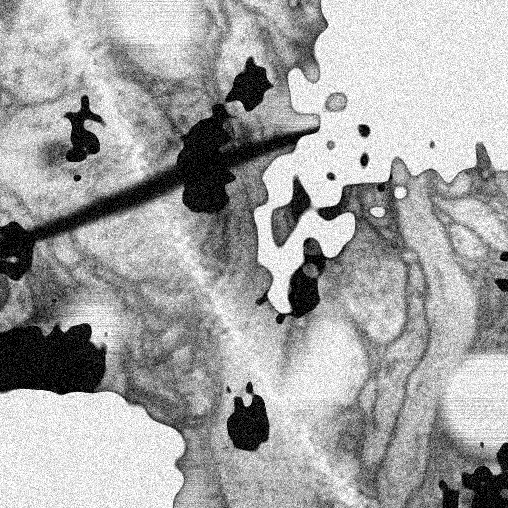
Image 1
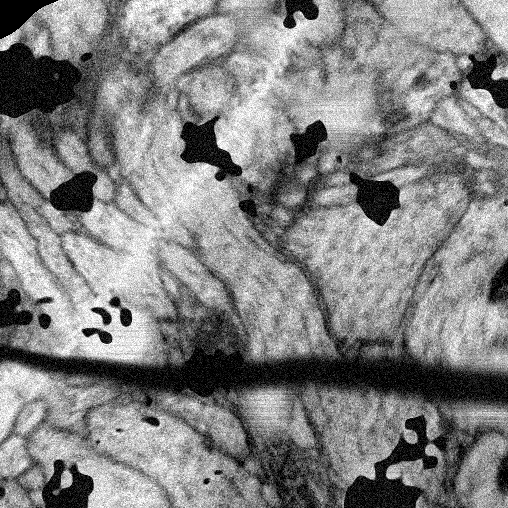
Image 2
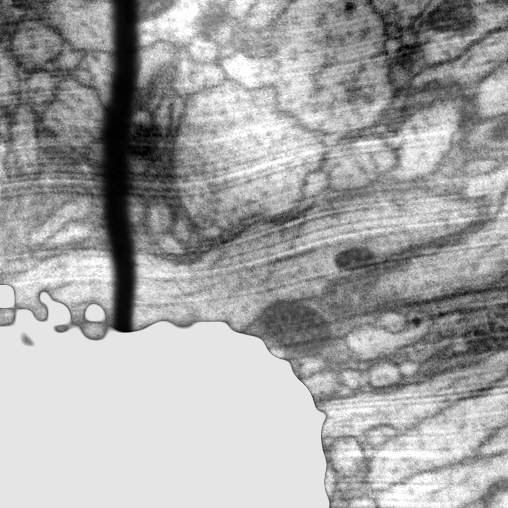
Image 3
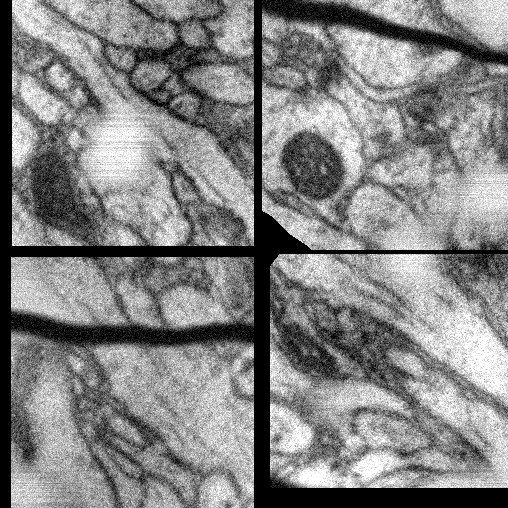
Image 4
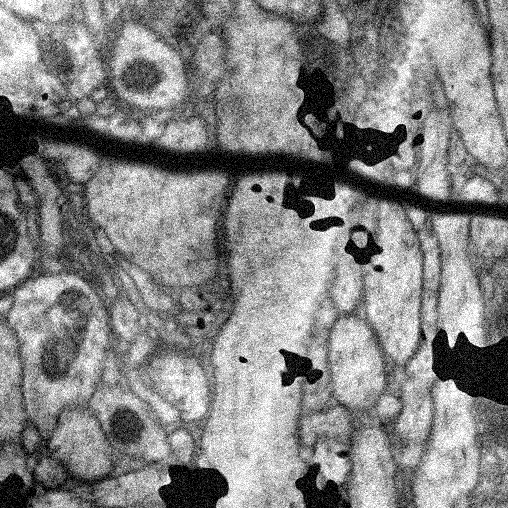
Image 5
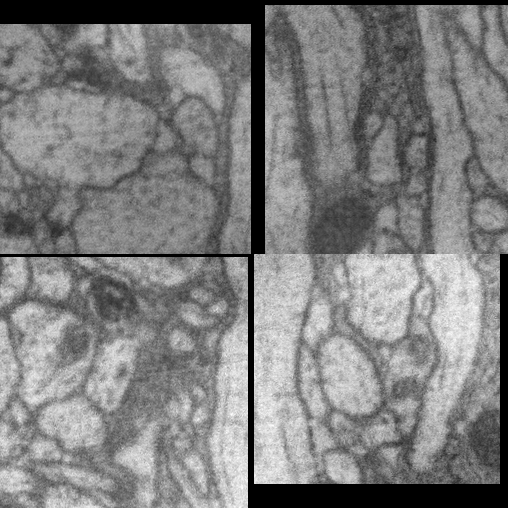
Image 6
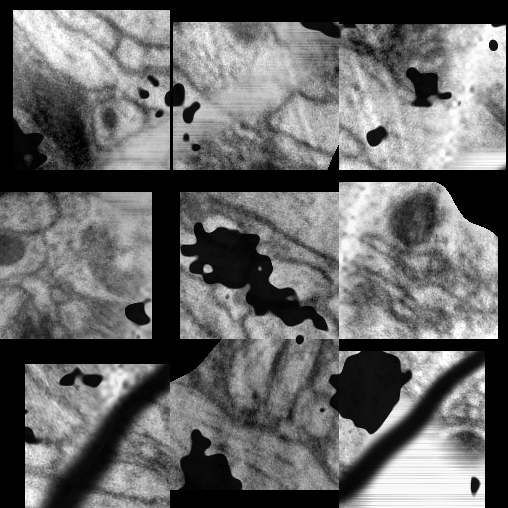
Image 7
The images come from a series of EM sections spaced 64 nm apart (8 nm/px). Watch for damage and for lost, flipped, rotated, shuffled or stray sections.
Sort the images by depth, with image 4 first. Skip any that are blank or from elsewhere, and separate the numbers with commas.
4, 6, 3, 1, 5, 7, 2

